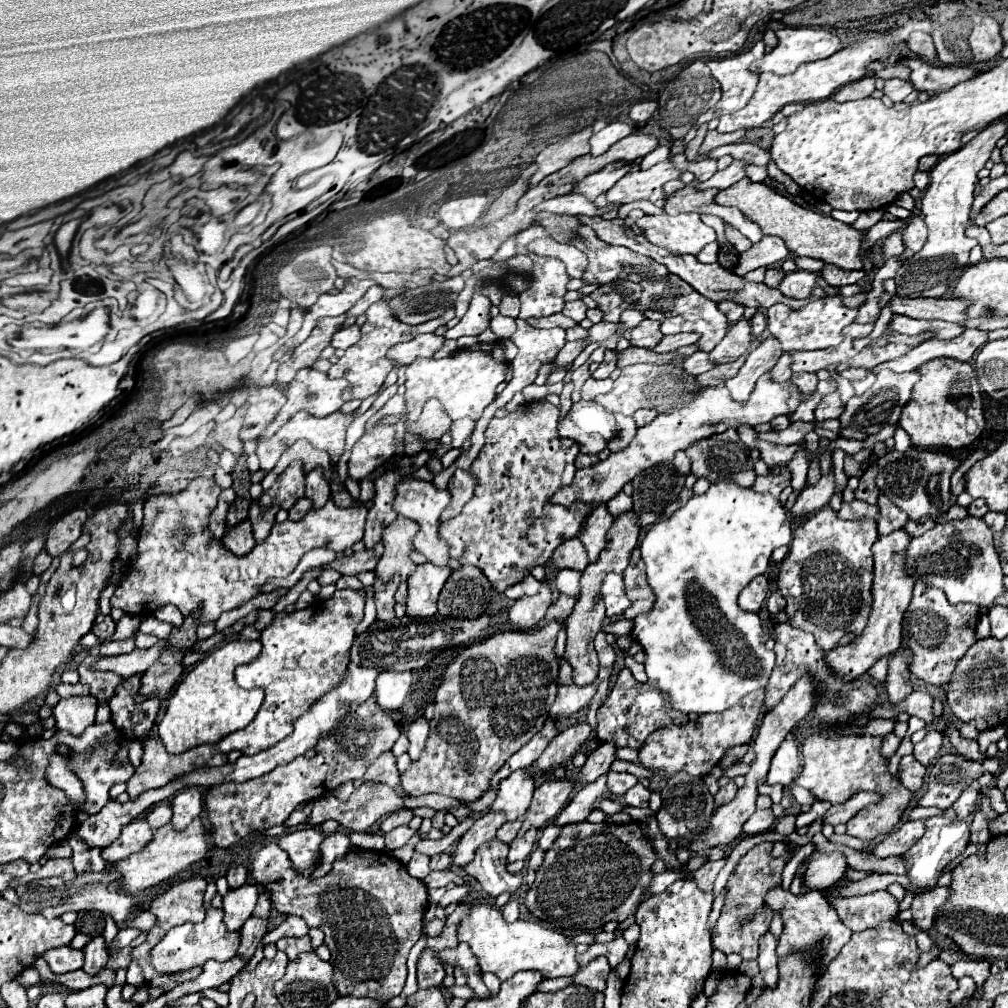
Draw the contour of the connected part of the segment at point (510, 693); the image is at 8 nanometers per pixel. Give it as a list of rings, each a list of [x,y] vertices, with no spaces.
[[[549,622],[537,632],[499,632],[465,648],[453,658],[435,694],[435,716],[431,720],[423,754],[403,772],[403,790],[407,796],[433,792],[455,798],[463,804],[471,804],[489,790],[491,774],[495,774],[495,770],[499,770],[503,762],[515,754],[515,750],[523,748],[549,718],[549,708],[559,688],[559,658],[555,654],[555,638],[561,626],[561,622]]]

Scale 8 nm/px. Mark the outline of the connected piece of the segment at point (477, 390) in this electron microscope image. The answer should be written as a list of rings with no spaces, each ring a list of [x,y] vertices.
[[[495,342],[495,344],[473,344],[471,348],[457,350],[455,354],[441,358],[441,360],[417,358],[405,370],[405,376],[407,376],[405,398],[407,398],[409,424],[417,422],[417,418],[423,410],[423,404],[429,398],[437,398],[445,406],[445,412],[453,420],[459,420],[465,416],[471,420],[479,420],[481,412],[497,396],[495,390],[505,380],[505,372],[507,372],[507,362],[505,362],[505,354],[503,354],[503,346],[499,342]]]

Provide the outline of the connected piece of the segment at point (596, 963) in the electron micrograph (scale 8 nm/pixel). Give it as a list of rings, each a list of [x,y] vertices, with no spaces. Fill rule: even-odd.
[[[599,956],[599,958],[591,960],[585,968],[581,968],[575,974],[575,984],[603,992],[605,990],[605,980],[607,980],[609,972],[611,972],[609,960],[605,956]]]

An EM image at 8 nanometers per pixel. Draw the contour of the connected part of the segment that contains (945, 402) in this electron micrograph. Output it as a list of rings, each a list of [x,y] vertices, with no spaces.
[[[935,358],[917,368],[921,374],[913,386],[911,400],[901,410],[899,426],[911,436],[911,442],[919,448],[965,448],[983,430],[983,398],[975,378],[975,370],[969,362],[953,358]]]

